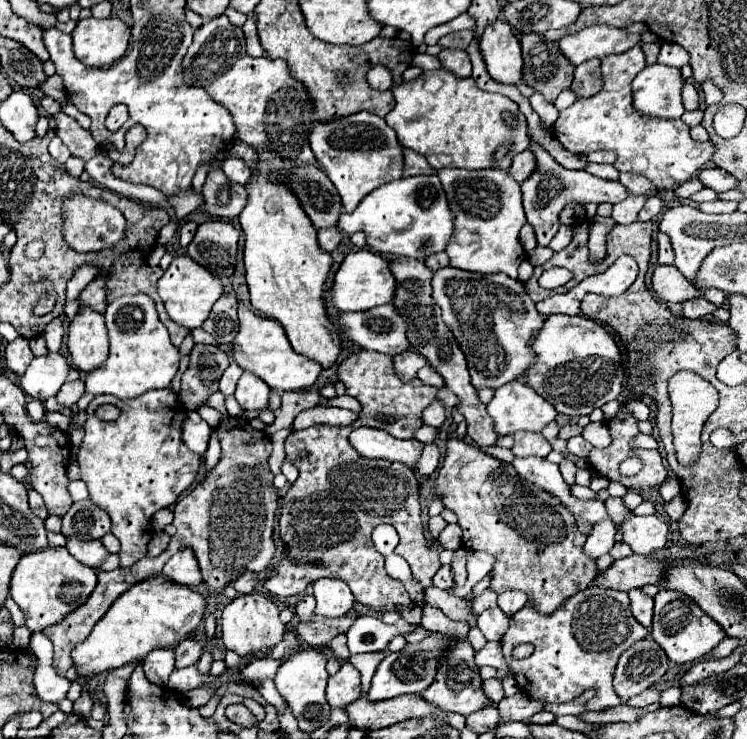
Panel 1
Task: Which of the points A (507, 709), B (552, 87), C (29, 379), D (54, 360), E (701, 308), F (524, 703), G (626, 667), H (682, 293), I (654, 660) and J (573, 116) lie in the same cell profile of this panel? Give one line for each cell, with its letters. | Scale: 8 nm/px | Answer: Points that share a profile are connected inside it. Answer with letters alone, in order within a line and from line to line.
A F
B
C D
E
G I
H
J

